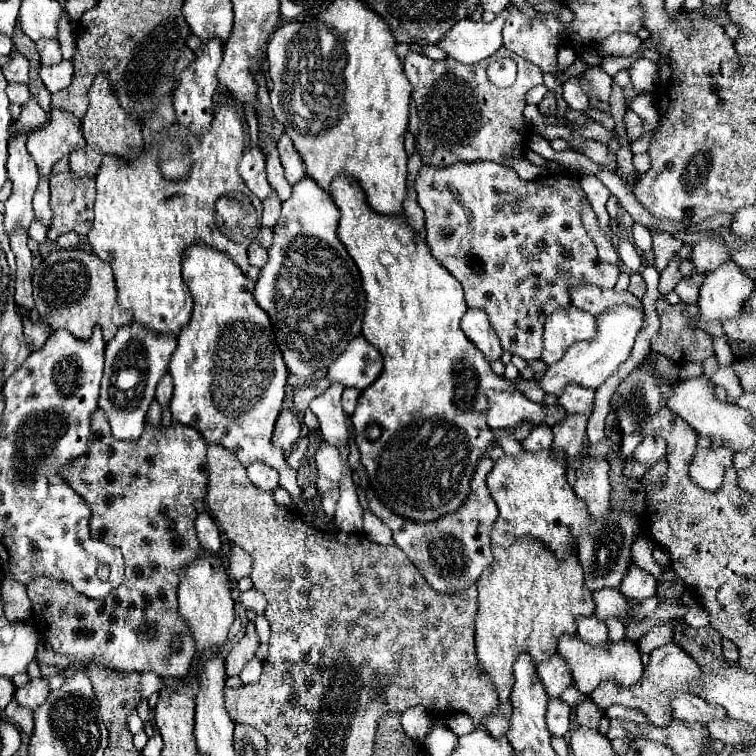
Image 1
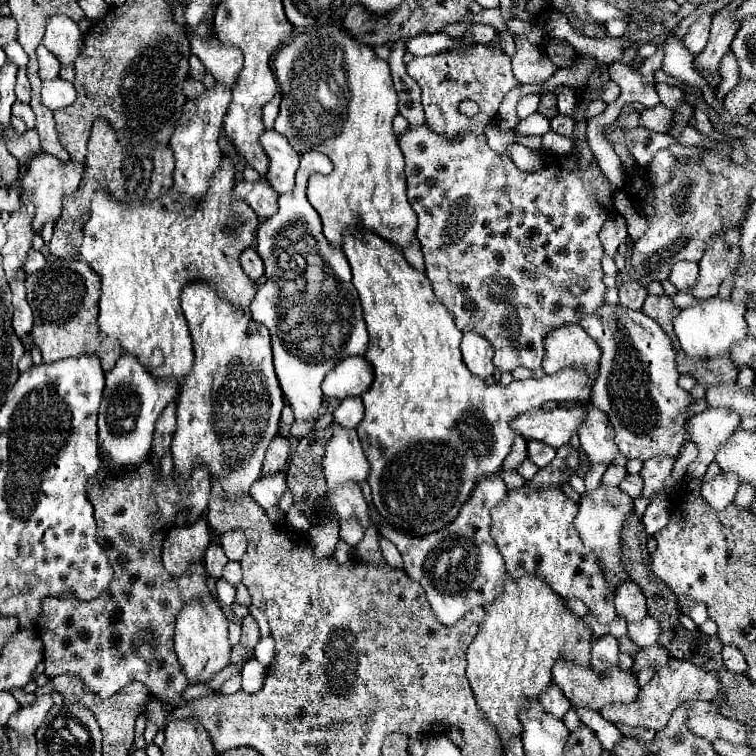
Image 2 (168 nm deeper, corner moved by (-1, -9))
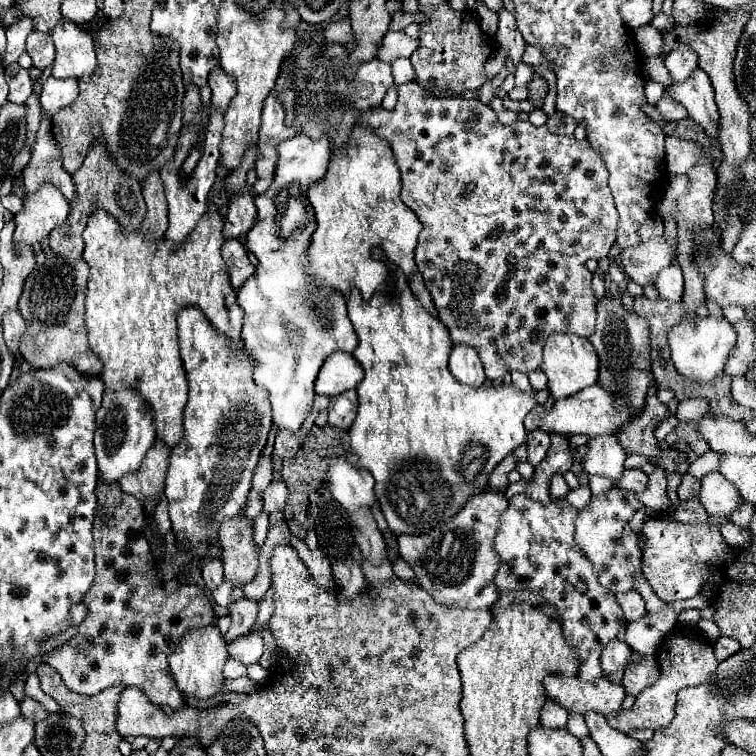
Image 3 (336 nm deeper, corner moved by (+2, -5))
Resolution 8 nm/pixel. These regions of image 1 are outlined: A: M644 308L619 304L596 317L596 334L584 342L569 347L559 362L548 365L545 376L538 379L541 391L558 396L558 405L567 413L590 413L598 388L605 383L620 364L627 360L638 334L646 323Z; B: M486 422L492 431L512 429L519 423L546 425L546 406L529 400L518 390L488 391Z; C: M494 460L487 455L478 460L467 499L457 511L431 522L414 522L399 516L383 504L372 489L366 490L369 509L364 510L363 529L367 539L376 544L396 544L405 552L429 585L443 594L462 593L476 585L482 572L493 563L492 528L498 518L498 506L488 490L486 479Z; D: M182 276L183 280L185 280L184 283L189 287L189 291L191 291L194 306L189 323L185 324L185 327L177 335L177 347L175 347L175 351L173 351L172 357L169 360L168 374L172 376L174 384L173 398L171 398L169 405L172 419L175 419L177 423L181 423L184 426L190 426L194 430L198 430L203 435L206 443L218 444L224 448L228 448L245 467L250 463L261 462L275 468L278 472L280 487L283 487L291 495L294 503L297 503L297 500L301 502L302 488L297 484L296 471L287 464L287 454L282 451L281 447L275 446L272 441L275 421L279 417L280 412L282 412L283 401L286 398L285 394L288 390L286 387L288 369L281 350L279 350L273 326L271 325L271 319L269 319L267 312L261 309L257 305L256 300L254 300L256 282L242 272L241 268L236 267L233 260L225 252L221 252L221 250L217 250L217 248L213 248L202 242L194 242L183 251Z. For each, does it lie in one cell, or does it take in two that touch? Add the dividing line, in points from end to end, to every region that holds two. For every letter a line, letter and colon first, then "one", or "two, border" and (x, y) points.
A: two, border (595, 391), (592, 388), (585, 388), (579, 383), (570, 382), (560, 391), (558, 397)
B: one
C: two, border (370, 508), (388, 527), (394, 543)
D: one

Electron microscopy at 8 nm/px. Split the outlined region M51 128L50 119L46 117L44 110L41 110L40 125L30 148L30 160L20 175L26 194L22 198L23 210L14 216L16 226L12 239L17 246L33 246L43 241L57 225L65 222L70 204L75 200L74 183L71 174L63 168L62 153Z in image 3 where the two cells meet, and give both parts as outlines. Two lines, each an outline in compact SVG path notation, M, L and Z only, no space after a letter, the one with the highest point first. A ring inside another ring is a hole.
M44 110L40 113L40 125L30 148L30 160L21 173L26 192L36 191L41 184L56 185L72 203L75 188L71 174L63 168L62 153L52 135L52 123Z
M41 184L36 191L26 192L22 200L23 210L14 216L16 226L12 239L17 246L22 244L33 246L35 243L40 243L53 229L56 229L57 225L65 222L70 211L71 202L56 185Z

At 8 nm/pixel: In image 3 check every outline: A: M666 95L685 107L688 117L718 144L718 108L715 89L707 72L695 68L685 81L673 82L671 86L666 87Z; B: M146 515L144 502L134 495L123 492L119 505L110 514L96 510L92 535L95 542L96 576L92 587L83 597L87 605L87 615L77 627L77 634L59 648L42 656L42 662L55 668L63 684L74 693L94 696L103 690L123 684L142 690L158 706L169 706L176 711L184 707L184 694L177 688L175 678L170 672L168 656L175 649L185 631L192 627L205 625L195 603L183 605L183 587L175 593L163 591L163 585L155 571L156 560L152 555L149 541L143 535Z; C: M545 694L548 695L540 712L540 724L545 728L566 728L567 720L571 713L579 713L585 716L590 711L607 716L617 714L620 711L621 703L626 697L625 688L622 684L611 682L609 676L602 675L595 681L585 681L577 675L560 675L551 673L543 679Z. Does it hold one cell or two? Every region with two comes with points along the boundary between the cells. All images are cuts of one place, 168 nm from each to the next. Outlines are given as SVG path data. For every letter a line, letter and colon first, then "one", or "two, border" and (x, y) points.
A: one
B: one
C: two, border (548, 698), (554, 698), (569, 714)

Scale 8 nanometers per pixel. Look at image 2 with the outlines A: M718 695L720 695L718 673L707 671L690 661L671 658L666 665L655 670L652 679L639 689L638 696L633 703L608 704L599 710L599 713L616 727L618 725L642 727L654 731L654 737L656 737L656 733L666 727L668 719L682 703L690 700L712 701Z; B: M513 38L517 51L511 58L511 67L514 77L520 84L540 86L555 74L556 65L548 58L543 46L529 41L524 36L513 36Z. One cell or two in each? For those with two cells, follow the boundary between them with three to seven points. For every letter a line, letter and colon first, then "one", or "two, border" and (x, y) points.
A: one
B: one

